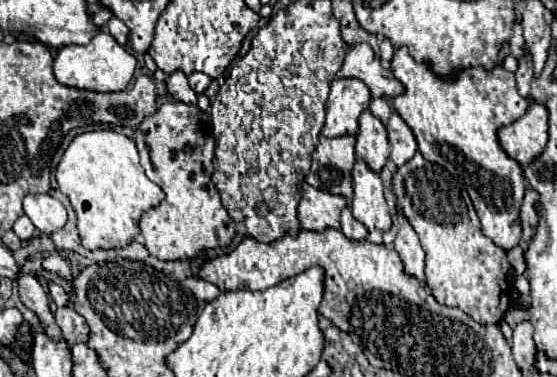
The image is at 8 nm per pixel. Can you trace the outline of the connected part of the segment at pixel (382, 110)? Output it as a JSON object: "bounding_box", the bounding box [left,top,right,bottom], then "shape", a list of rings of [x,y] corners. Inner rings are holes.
{"bounding_box":[370,97,390,125],"shape":[[[380,97],[380,99],[372,99],[372,103],[370,103],[370,111],[386,125],[388,123],[388,117],[390,117],[390,105],[388,105],[388,101],[384,99],[384,97]]]}

